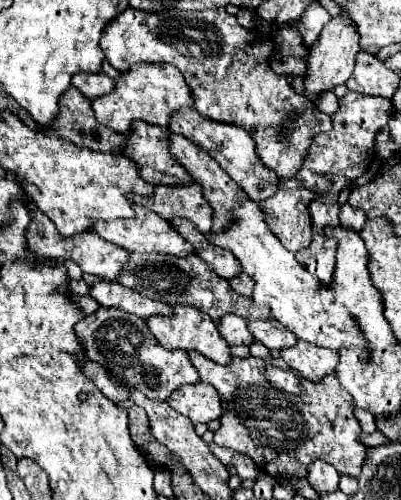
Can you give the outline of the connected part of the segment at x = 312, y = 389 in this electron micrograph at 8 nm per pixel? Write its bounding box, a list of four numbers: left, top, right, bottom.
[188,352,368,478]

